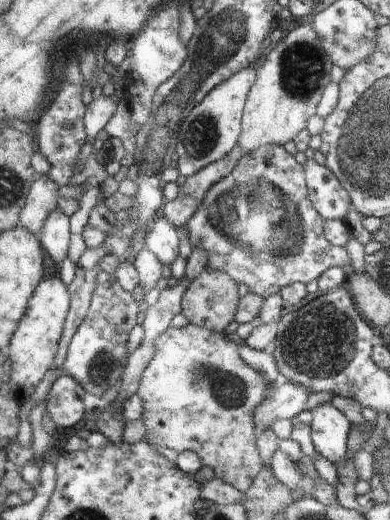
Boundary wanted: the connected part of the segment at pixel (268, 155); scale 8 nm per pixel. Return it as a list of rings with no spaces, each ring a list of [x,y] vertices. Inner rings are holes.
[[[282,146],[256,148],[246,152],[230,174],[218,180],[212,188],[206,190],[200,206],[186,222],[188,240],[192,248],[208,250],[208,268],[226,272],[232,280],[244,286],[244,290],[260,294],[262,298],[276,296],[282,288],[302,282],[304,286],[312,280],[318,280],[328,268],[350,270],[350,256],[344,248],[332,246],[324,234],[324,218],[316,212],[306,194],[302,178],[302,166],[282,150]]]

